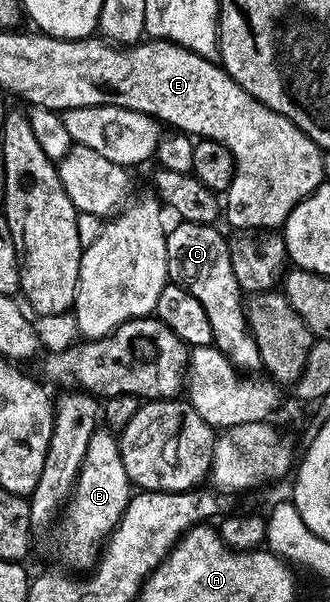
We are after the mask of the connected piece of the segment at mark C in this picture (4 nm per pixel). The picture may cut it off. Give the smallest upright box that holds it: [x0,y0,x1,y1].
[167,222,262,370]

